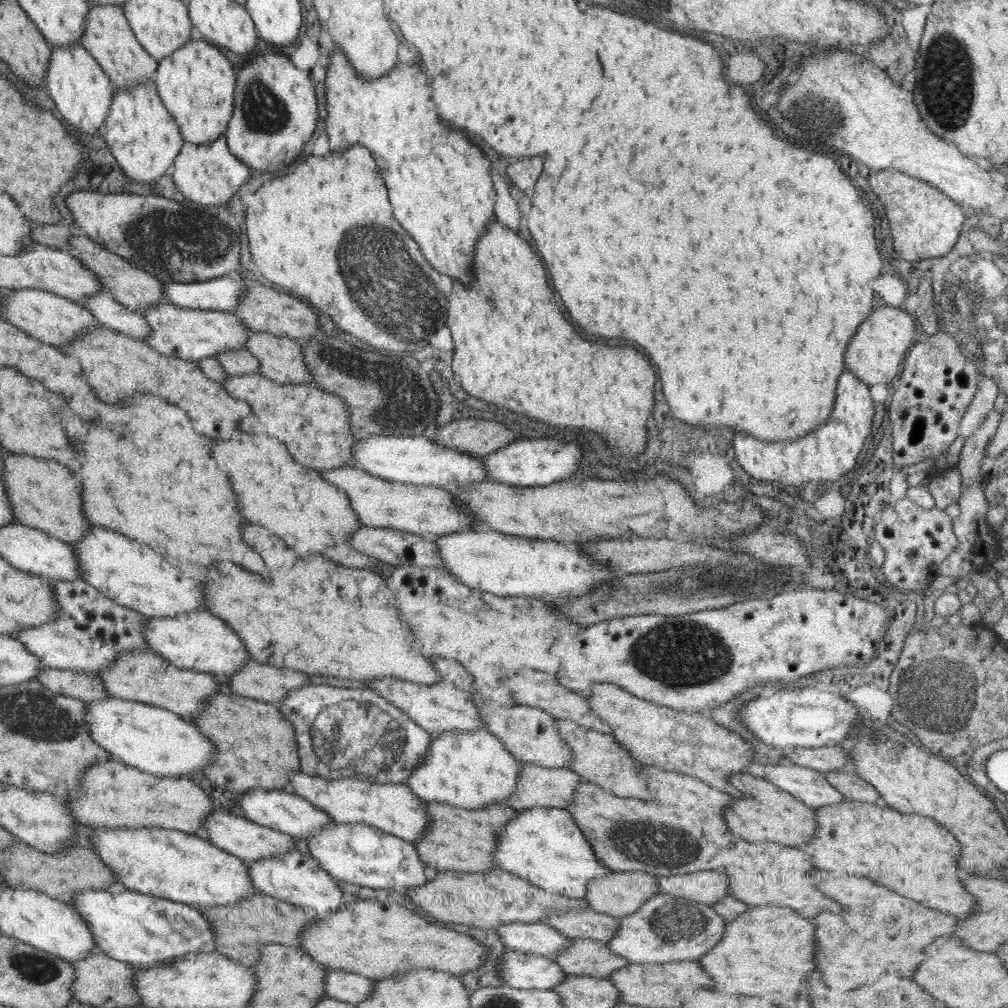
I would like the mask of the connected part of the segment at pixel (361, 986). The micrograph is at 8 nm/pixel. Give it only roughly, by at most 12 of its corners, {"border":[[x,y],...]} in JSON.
{"border":[[327,969],[326,996],[353,1005],[367,1000],[374,979]]}

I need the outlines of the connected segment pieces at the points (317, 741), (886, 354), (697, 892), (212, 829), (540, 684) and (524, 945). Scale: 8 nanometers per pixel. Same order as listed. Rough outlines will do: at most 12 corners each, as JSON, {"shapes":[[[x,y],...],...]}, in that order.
{"shapes":[[[372,689],[278,704],[301,771],[400,784],[433,735]],[[876,303],[846,348],[846,370],[889,383],[916,338],[915,318]],[[699,870],[658,878],[684,899],[716,904],[728,896],[728,875]],[[226,810],[201,836],[247,863],[295,849],[292,835]],[[526,668],[507,676],[520,705],[611,734],[588,698],[554,673]],[[546,923],[495,932],[508,950],[556,958],[573,943]]]}

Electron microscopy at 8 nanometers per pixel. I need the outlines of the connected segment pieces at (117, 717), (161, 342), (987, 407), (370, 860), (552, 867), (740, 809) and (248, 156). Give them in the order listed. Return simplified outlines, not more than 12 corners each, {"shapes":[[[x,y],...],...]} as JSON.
{"shapes":[[[110,696],[86,704],[94,740],[159,777],[217,756],[194,722]],[[164,302],[142,312],[146,342],[186,361],[246,348],[234,313]],[[982,373],[974,398],[960,422],[968,440],[993,410],[998,385]],[[332,823],[306,839],[337,881],[426,885],[417,846],[364,824]],[[534,807],[499,830],[495,866],[584,898],[611,870],[571,812]],[[760,773],[731,774],[727,804],[736,838],[802,848],[815,809]],[[275,47],[237,74],[224,134],[256,172],[316,130],[308,74]]]}

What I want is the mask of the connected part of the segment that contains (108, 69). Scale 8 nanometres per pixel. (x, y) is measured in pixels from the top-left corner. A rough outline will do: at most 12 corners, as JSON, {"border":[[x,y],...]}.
{"border":[[90,4],[79,43],[114,89],[154,79],[158,60],[124,7]]}

